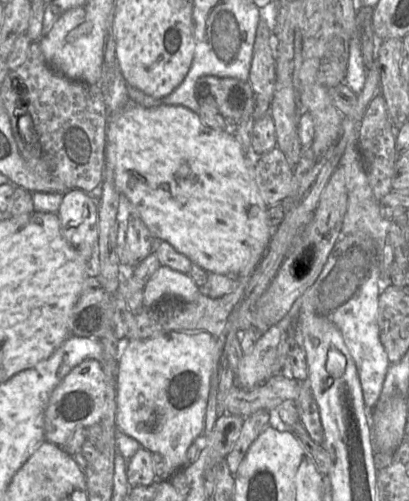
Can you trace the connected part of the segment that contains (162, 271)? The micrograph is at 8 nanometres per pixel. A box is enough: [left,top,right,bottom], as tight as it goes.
[143,265,200,307]

